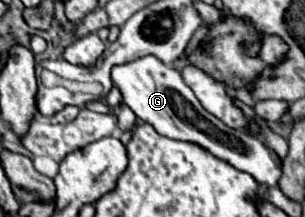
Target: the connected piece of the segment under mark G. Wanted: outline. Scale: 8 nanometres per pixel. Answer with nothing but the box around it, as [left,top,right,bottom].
[111,55,281,193]

